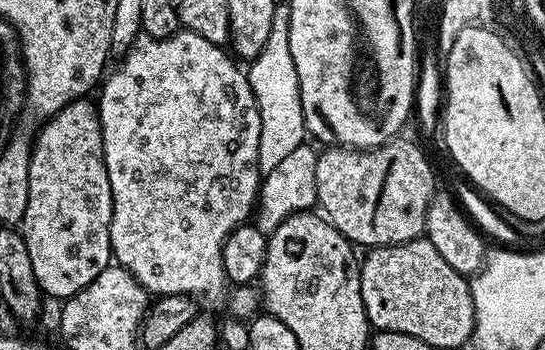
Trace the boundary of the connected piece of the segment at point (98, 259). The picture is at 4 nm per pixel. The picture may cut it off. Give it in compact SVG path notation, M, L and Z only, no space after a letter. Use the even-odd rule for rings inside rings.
M81 97L66 105L57 115L51 116L40 132L35 132L30 157L30 201L26 205L26 217L22 224L22 234L26 241L26 249L30 249L30 262L34 265L34 277L38 277L38 285L45 296L53 295L59 301L67 301L77 295L86 285L90 285L113 262L110 245L110 221L112 220L112 194L110 193L110 177L106 173L106 161L102 149L102 129L100 113L91 98Z

